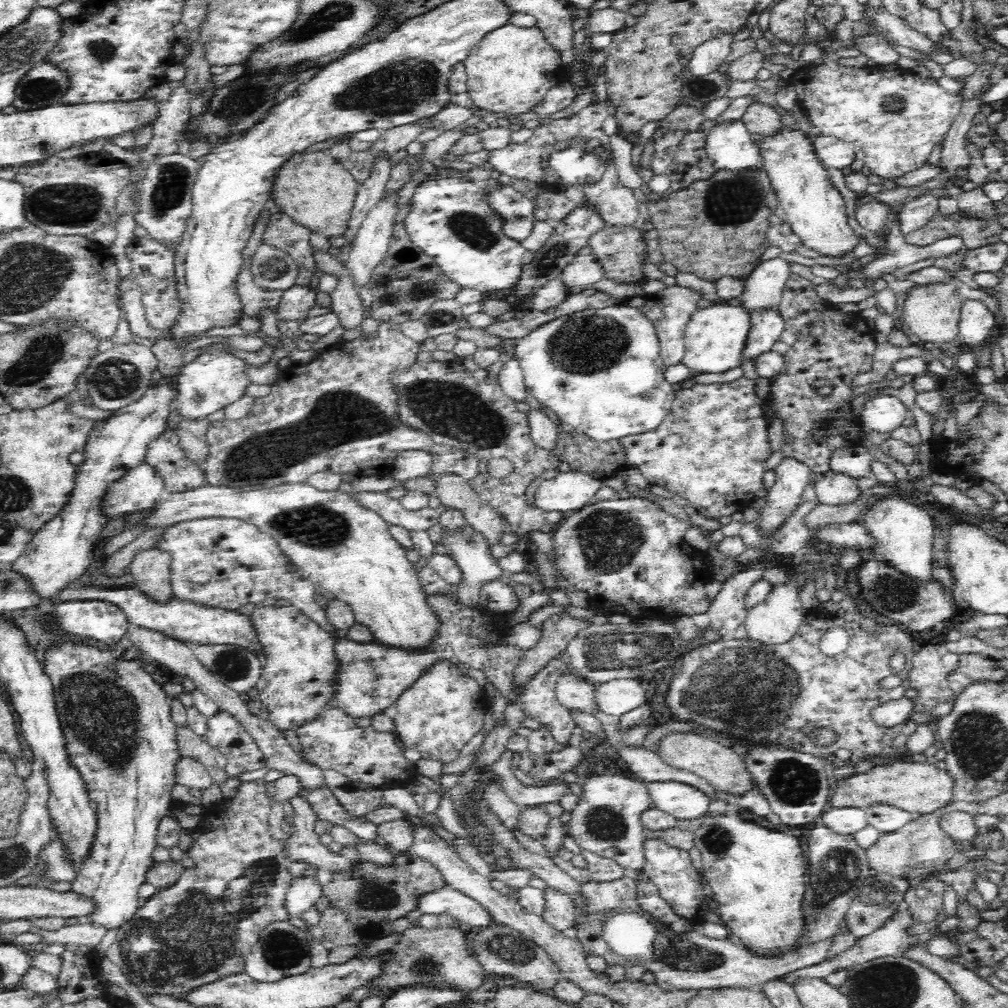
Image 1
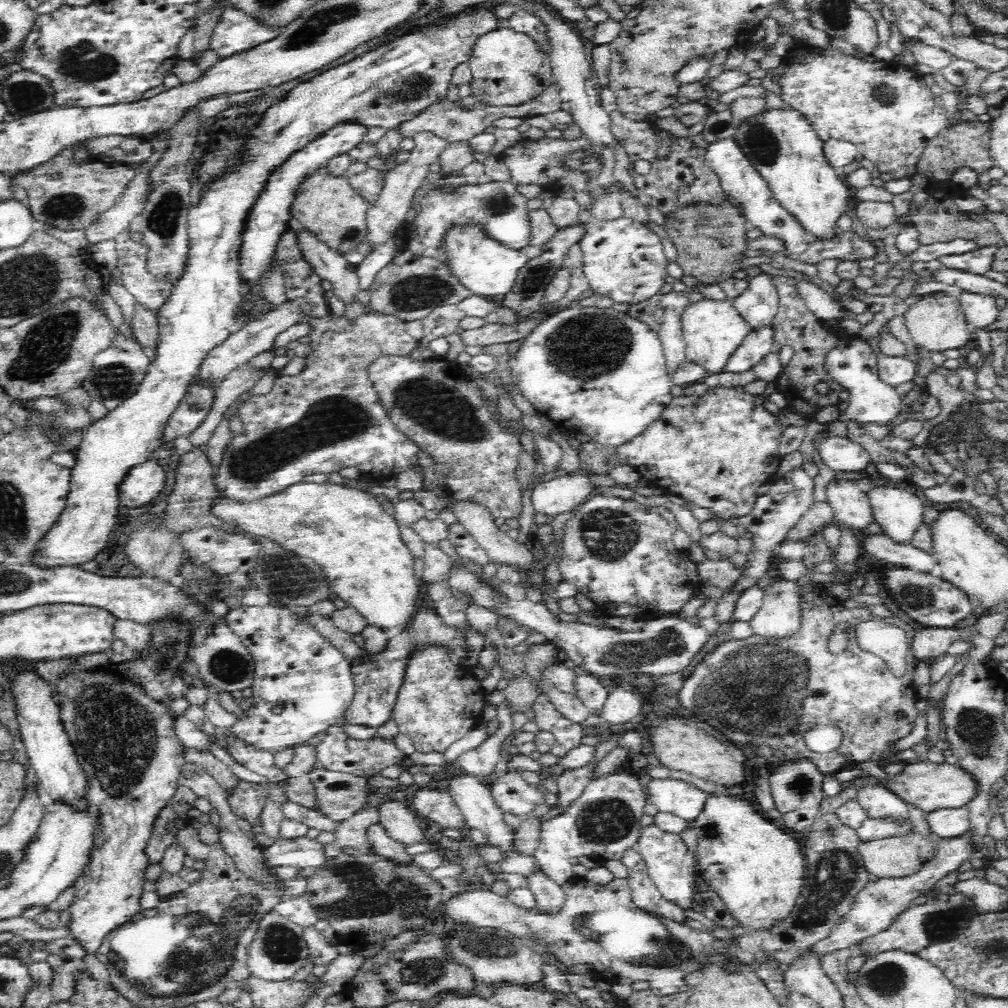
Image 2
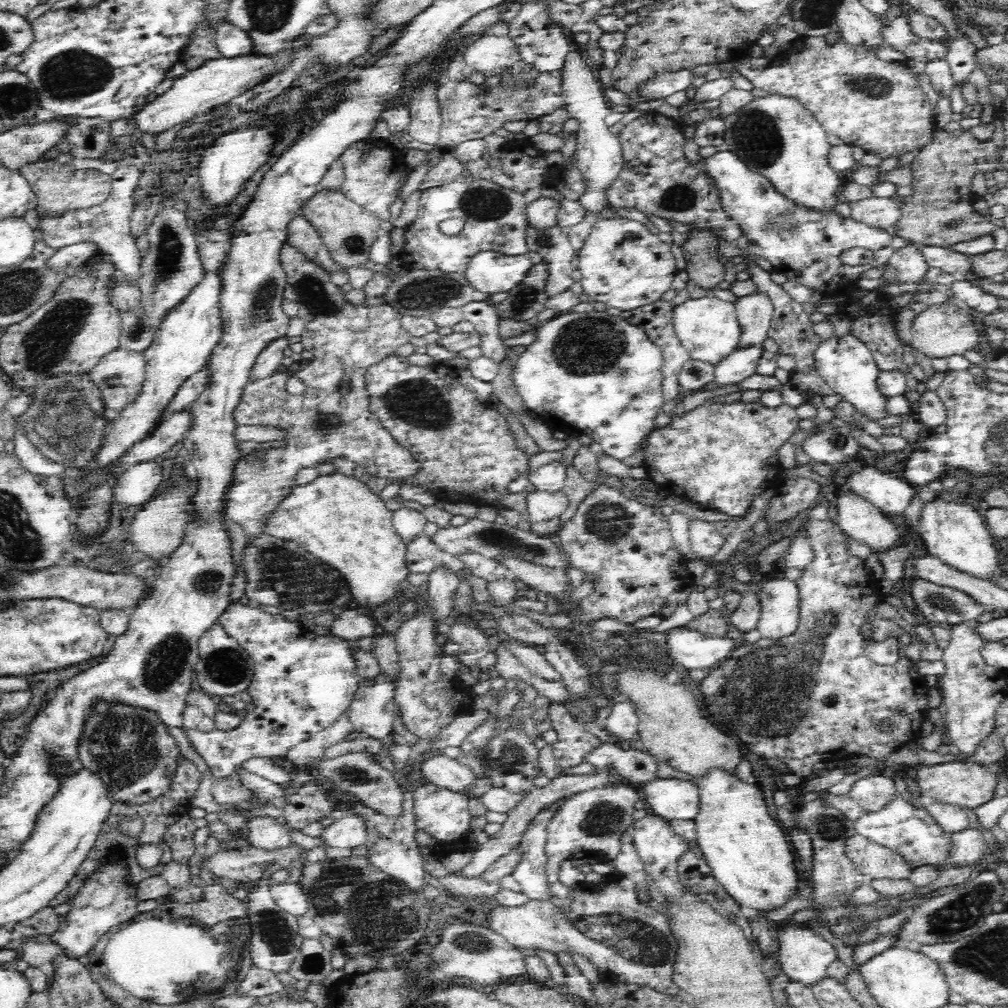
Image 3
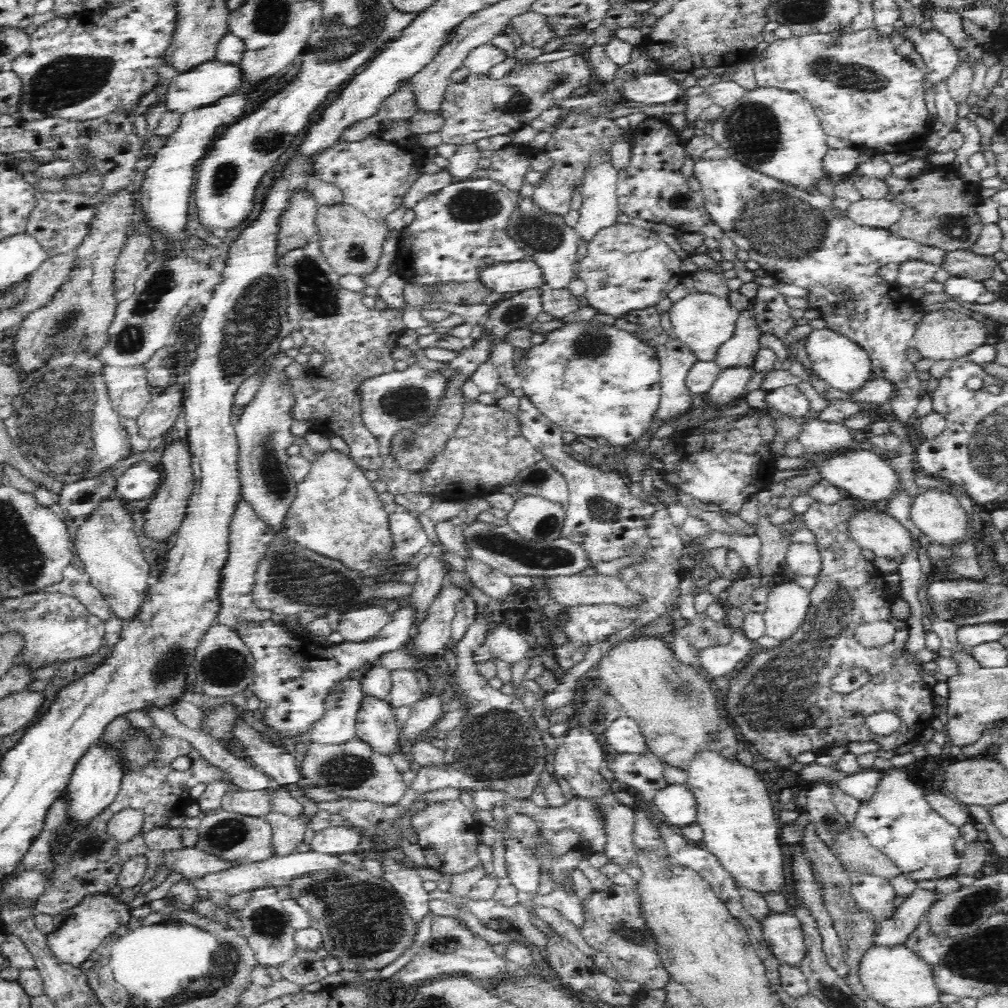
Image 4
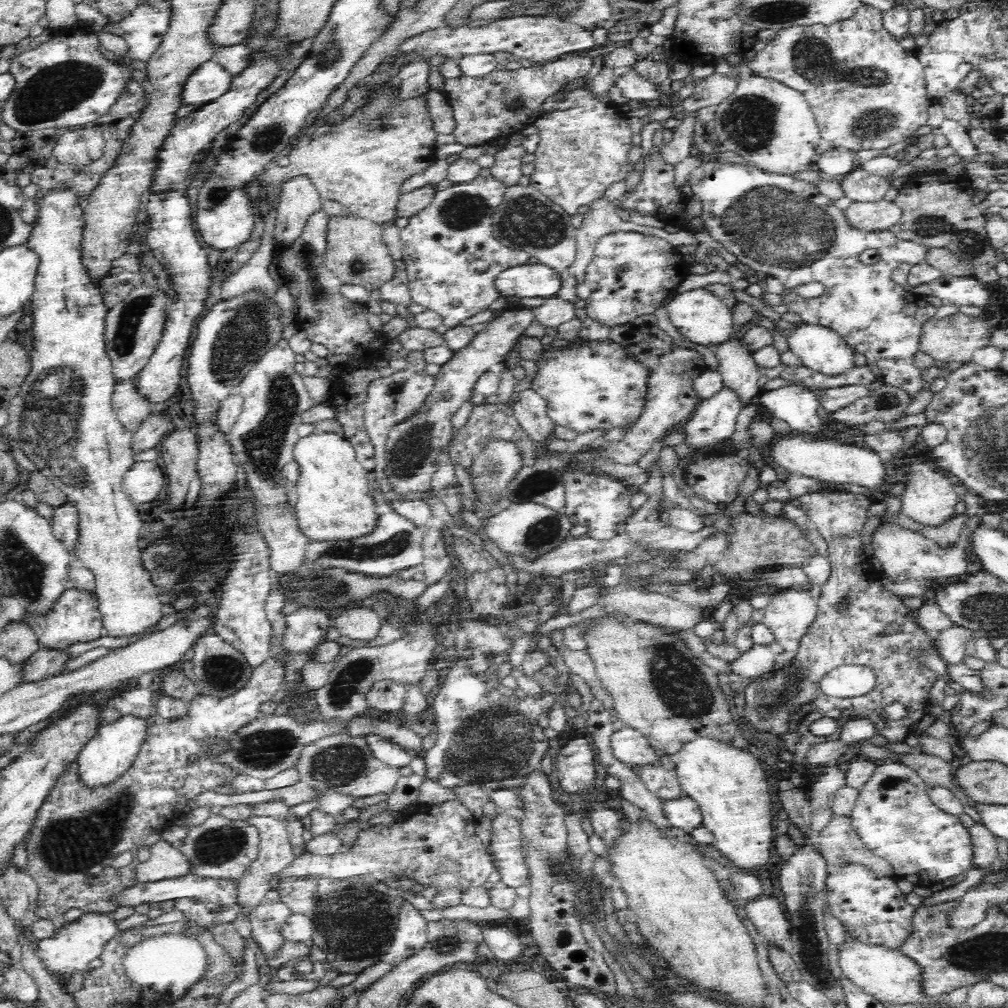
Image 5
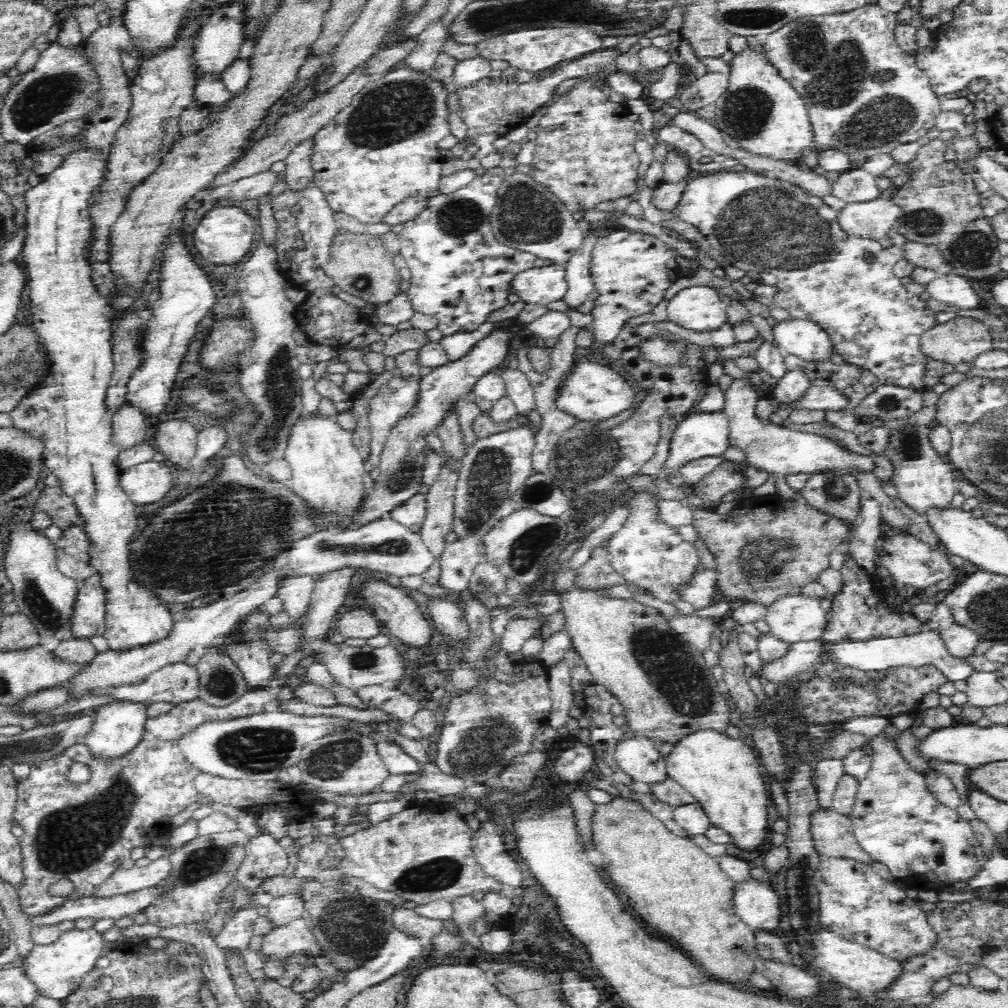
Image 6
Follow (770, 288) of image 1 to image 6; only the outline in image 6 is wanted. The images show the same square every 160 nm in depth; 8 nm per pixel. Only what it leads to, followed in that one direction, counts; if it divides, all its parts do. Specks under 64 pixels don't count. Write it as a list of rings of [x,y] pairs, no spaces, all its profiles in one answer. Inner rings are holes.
[[[748,379],[734,380],[725,392],[723,414],[727,418],[727,446],[737,448],[743,459],[741,465],[752,470],[766,470],[770,475],[813,473],[818,471],[873,470],[874,456],[858,454],[836,446],[827,437],[787,429],[756,415],[755,406],[762,393],[758,393]]]

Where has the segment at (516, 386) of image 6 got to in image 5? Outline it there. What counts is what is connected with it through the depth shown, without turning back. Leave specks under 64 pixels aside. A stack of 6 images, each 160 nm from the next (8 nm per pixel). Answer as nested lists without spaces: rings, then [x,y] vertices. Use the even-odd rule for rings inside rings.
[[[532,387],[516,394],[513,415],[534,442],[546,446],[556,424],[547,415],[547,402]]]

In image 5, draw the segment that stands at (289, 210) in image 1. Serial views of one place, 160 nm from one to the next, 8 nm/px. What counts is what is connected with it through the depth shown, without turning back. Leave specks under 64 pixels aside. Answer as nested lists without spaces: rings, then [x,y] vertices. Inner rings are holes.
[[[351,215],[349,218],[331,217],[328,228],[328,245],[325,266],[344,284],[362,286],[370,293],[381,290],[393,280],[394,259],[386,244],[382,243],[383,226]]]

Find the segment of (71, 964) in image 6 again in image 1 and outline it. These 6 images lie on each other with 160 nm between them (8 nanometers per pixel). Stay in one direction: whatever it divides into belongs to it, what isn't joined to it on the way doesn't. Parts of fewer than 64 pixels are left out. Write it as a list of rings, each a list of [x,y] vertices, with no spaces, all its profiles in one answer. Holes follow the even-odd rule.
[[[63,642],[52,646],[50,650],[46,650],[44,660],[45,673],[50,677],[54,687],[55,700],[57,702],[57,712],[61,720],[61,724],[64,730],[64,735],[67,741],[67,750],[70,753],[70,759],[75,768],[79,769],[80,774],[83,775],[86,788],[90,798],[96,802],[96,820],[94,842],[92,842],[92,848],[88,852],[88,856],[78,864],[77,875],[73,880],[71,890],[76,894],[83,896],[87,902],[93,904],[93,911],[86,916],[83,921],[88,922],[94,928],[105,928],[105,930],[114,930],[114,928],[120,928],[126,924],[128,920],[132,919],[138,909],[140,909],[141,903],[138,899],[138,888],[146,882],[146,874],[154,864],[152,859],[152,853],[158,846],[157,830],[160,821],[164,816],[169,814],[171,806],[174,804],[172,801],[172,788],[176,786],[176,772],[178,762],[183,758],[178,750],[179,745],[177,742],[177,735],[179,730],[174,725],[171,717],[171,705],[173,704],[172,698],[168,697],[161,687],[161,683],[156,681],[156,676],[152,670],[144,668],[142,663],[138,659],[126,660],[118,659],[114,655],[114,650],[100,650],[96,646],[90,644]]]

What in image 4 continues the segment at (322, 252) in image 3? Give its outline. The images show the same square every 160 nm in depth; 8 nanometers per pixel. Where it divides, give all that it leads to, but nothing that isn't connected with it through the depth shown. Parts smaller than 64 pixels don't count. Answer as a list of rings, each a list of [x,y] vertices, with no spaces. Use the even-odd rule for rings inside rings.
[[[300,187],[290,193],[278,220],[277,262],[282,261],[290,250],[308,244],[317,236],[315,219],[318,208],[312,188],[306,190]]]

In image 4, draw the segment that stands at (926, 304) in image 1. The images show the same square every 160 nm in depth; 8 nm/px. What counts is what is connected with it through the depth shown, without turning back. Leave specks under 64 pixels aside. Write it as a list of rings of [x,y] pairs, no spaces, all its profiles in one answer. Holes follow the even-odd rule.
[[[940,309],[936,312],[926,313],[922,322],[918,324],[914,338],[909,342],[910,348],[916,348],[922,359],[930,360],[956,360],[968,356],[976,347],[984,344],[988,332],[982,321],[975,320],[972,316],[956,310]]]

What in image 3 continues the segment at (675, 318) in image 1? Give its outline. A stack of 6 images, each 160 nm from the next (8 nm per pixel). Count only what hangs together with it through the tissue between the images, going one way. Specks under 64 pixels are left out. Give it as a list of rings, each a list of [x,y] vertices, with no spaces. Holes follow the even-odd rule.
[[[661,299],[653,304],[646,304],[635,310],[622,311],[622,314],[620,314],[628,324],[642,328],[647,337],[662,351],[663,366],[661,372],[663,379],[661,382],[661,391],[663,392],[663,399],[666,402],[674,402],[680,396],[680,392],[683,391],[679,383],[679,377],[686,362],[691,360],[689,352],[685,350],[680,339],[675,334],[673,327],[674,307],[673,302],[666,302]]]

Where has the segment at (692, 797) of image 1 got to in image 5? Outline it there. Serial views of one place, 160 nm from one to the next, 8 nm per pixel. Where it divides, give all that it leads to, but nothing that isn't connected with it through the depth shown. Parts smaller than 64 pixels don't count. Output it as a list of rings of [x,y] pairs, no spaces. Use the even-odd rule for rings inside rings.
[[[688,796],[663,801],[663,814],[670,826],[688,833],[703,826],[700,805]]]

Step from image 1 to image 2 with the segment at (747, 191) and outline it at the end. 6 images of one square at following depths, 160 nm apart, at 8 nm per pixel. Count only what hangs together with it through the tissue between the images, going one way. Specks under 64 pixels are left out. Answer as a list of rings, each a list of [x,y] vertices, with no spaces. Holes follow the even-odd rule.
[[[724,196],[720,206],[702,204],[680,208],[674,215],[666,216],[664,229],[677,250],[676,262],[686,276],[693,276],[700,284],[720,285],[741,270],[739,264],[748,251],[746,221],[735,206]]]

